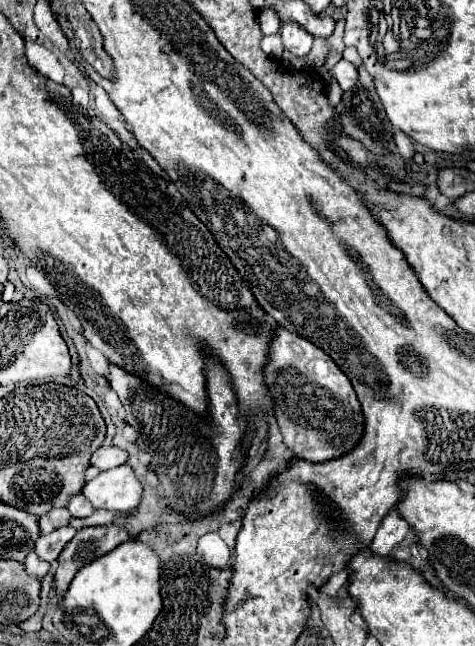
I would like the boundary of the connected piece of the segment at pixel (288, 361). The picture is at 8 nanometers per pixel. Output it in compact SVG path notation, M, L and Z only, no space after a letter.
M283 327L273 329L267 357L263 375L273 401L273 417L293 455L309 463L323 463L355 449L363 437L365 417L353 385L335 361L323 349Z

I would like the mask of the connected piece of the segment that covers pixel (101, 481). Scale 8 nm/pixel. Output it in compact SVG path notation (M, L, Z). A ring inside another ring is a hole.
M121 465L91 479L83 487L83 495L95 509L125 513L137 507L143 495L143 487L133 469L129 465Z

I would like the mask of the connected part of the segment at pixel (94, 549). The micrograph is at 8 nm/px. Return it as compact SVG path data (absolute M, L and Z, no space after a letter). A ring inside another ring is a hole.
M119 525L79 529L75 537L65 545L61 555L57 557L57 563L59 563L55 571L57 593L59 595L65 593L65 587L69 587L73 575L81 569L81 565L113 551L119 543L125 543L127 539L129 539L129 533Z

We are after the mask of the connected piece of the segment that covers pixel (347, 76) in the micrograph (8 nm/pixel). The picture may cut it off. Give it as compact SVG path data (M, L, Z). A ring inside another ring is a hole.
M349 61L337 63L337 67L335 67L335 77L337 77L337 81L339 81L339 85L341 85L343 91L351 89L351 87L357 83L357 79L359 79L355 65L349 63Z

